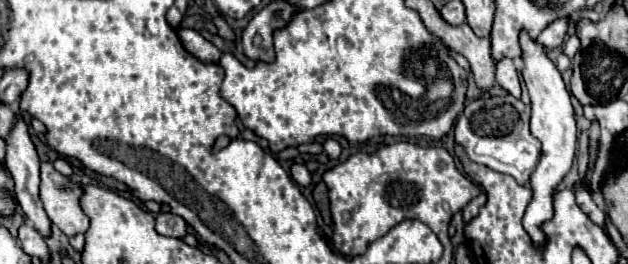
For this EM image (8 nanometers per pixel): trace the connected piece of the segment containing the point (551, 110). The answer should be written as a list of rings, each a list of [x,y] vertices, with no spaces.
[[[528,34],[520,36],[522,42],[522,60],[524,60],[524,82],[532,98],[532,120],[530,120],[530,132],[542,142],[542,156],[536,166],[536,170],[530,176],[532,186],[532,200],[526,208],[526,214],[522,218],[522,224],[526,232],[530,234],[530,240],[536,248],[546,244],[546,234],[542,232],[542,224],[548,222],[554,216],[554,194],[558,192],[558,184],[572,168],[574,156],[576,156],[576,122],[574,122],[574,108],[570,102],[570,92],[564,86],[564,80],[554,66],[554,62],[546,56],[544,48],[530,40]]]

